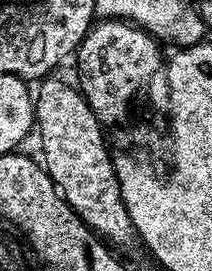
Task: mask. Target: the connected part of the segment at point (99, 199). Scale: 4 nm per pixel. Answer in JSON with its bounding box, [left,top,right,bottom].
[34,75,139,250]

